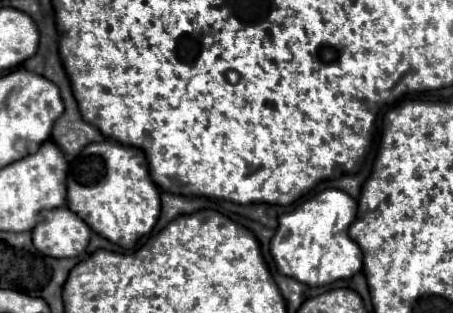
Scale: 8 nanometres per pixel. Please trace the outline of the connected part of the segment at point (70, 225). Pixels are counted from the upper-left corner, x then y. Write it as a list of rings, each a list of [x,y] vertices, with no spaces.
[[[68,207],[44,211],[40,223],[32,229],[34,247],[48,257],[78,257],[78,255],[82,255],[86,251],[90,235],[92,235],[92,231],[88,229],[88,225],[84,225],[84,221],[80,221],[80,217],[76,217],[76,213],[72,213]]]

